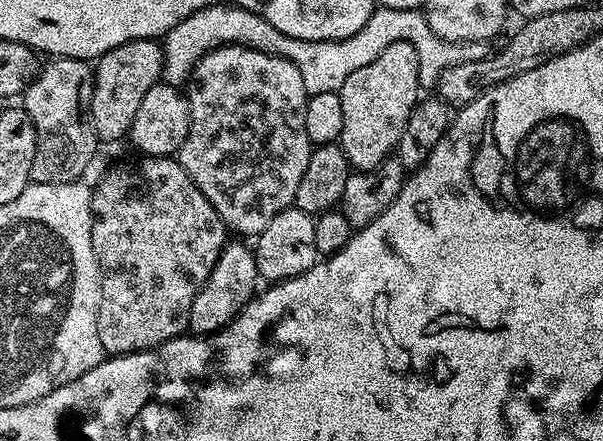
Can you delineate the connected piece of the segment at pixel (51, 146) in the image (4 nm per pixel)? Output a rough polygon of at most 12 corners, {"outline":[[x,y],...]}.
{"outline":[[52,58],[21,96],[32,183],[73,183],[95,155],[93,67]]}

